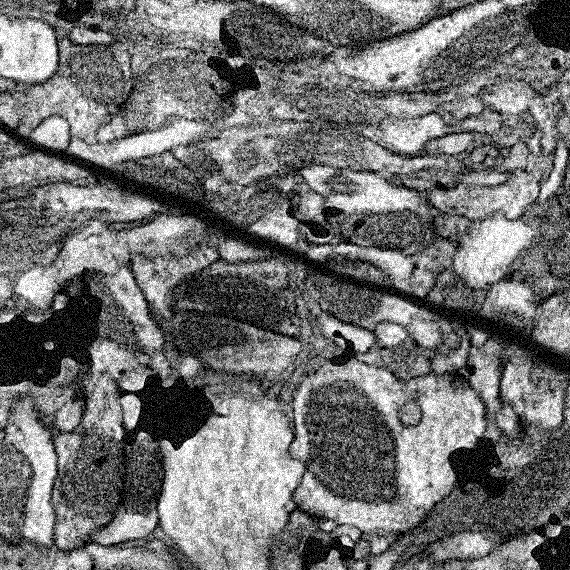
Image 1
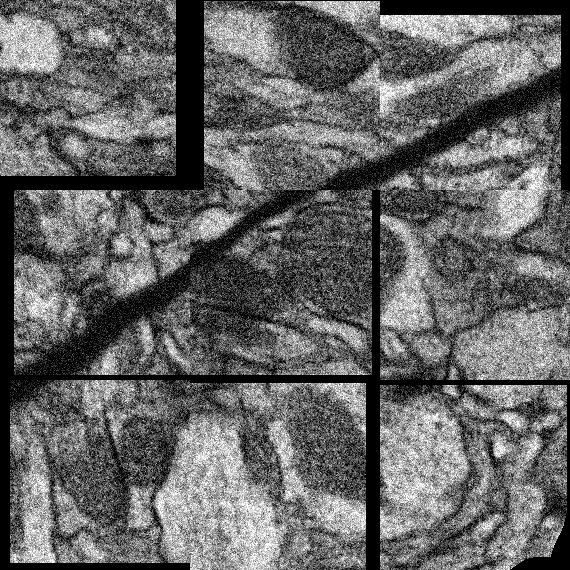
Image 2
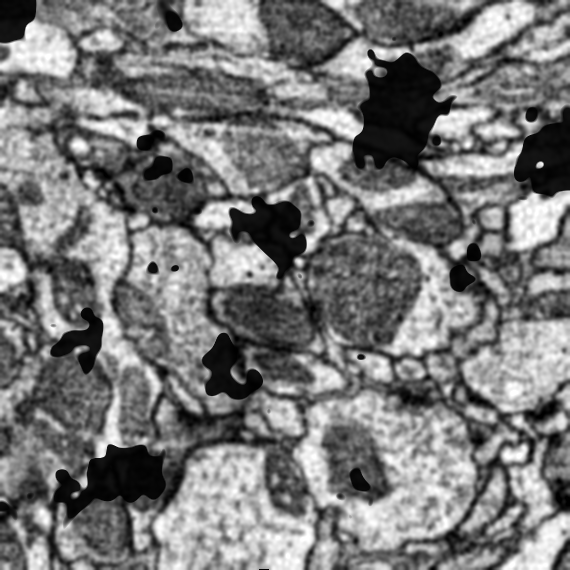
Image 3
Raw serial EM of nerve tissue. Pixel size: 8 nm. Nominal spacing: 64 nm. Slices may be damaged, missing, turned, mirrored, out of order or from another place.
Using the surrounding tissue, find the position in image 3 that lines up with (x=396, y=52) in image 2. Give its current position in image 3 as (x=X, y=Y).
(x=394, y=17)

